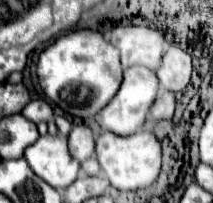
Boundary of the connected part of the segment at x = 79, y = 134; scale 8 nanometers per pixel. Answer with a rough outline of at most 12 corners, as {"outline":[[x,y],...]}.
{"outline":[[86,123],[74,125],[70,153],[80,163],[94,155],[94,135]]}

